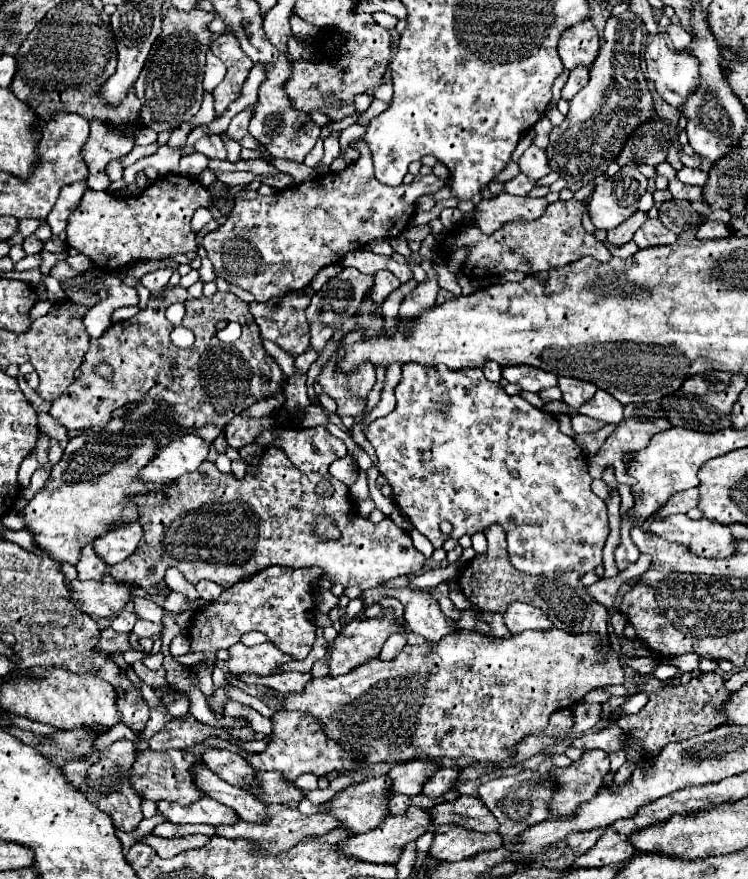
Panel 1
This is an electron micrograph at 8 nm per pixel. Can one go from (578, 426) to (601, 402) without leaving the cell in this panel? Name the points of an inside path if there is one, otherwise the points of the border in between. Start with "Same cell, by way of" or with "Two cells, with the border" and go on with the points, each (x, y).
Two cells, with the border (579, 414), (588, 416), (589, 418), (602, 420), (603, 422), (606, 422), (606, 424)

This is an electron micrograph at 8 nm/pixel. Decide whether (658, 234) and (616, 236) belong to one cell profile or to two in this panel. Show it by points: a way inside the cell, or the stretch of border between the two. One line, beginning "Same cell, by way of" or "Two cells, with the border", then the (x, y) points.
Two cells, with the border (632, 241), (634, 235), (637, 233), (637, 230), (639, 230), (639, 228), (641, 228), (641, 226), (649, 219)

